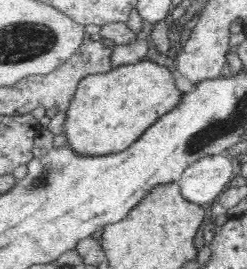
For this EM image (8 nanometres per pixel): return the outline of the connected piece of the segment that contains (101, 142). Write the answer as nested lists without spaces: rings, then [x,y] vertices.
[[[140,61],[132,65],[117,66],[109,72],[101,74],[87,74],[77,82],[77,90],[69,102],[67,109],[67,124],[65,125],[65,134],[69,144],[73,146],[74,154],[80,156],[105,156],[107,154],[116,154],[118,151],[126,150],[131,142],[137,142],[141,134],[145,132],[147,126],[153,126],[161,114],[167,114],[181,102],[181,94],[173,74],[162,61]]]

